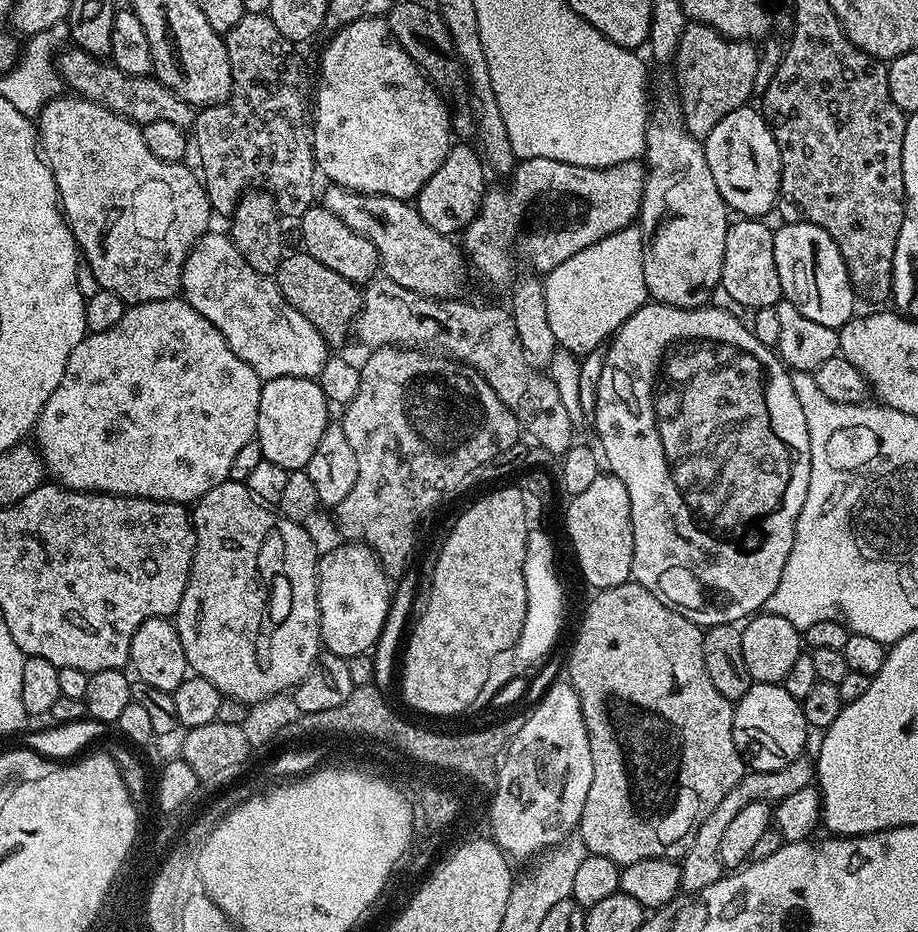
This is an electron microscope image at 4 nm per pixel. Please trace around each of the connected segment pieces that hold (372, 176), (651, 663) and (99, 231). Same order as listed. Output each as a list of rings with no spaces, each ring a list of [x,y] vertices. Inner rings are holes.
[[[371,19],[350,22],[333,35],[332,41],[324,48],[324,57],[320,60],[320,89],[316,92],[316,124],[311,125],[312,153],[316,156],[319,171],[329,176],[331,183],[337,188],[347,188],[350,192],[358,192],[361,196],[389,196],[399,200],[411,201],[426,186],[430,174],[442,166],[446,154],[454,143],[454,120],[448,116],[445,97],[436,90],[436,85],[421,72],[419,66],[402,50],[402,46],[390,34],[387,19]]]
[[[629,582],[613,588],[601,588],[588,604],[584,617],[580,620],[580,629],[576,632],[576,641],[572,644],[572,653],[568,656],[567,679],[574,686],[580,699],[582,718],[586,722],[586,734],[590,738],[590,754],[594,758],[594,782],[590,782],[590,794],[586,794],[586,806],[582,806],[578,825],[579,839],[588,847],[589,853],[602,855],[619,866],[642,862],[642,858],[666,858],[679,861],[688,853],[694,842],[694,834],[698,834],[698,826],[710,818],[710,812],[726,798],[734,786],[743,778],[746,771],[746,760],[734,742],[732,727],[734,718],[733,701],[726,699],[718,692],[714,682],[710,682],[710,674],[706,674],[706,658],[702,654],[704,632],[701,625],[695,624],[684,613],[663,602],[650,590],[640,584]]]
[[[61,94],[57,98],[51,99],[41,109],[38,115],[38,143],[49,170],[54,174],[58,204],[68,222],[68,229],[72,232],[72,237],[76,239],[79,255],[82,257],[83,263],[88,264],[90,270],[94,270],[94,278],[98,278],[101,289],[113,291],[128,306],[142,302],[173,299],[181,291],[182,270],[188,257],[188,251],[199,242],[205,232],[209,231],[211,224],[208,223],[212,218],[214,219],[214,211],[208,201],[207,190],[201,177],[195,171],[192,173],[187,168],[187,163],[171,164],[162,162],[162,158],[154,158],[154,154],[150,154],[150,149],[146,146],[144,129],[135,120],[130,120],[127,116],[120,116],[106,106],[95,104],[92,100],[86,100],[83,96],[75,94]]]

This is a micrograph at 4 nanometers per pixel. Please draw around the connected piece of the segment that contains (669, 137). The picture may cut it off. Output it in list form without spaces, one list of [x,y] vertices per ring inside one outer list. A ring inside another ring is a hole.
[[[675,91],[660,92],[651,101],[644,146],[646,175],[638,227],[644,233],[644,273],[649,297],[655,303],[679,308],[705,307],[720,283],[730,209],[724,203],[722,194],[718,194],[718,186],[714,186],[714,174],[710,174],[710,166],[706,166],[703,143],[689,134],[684,125],[684,111],[680,108],[680,98]]]

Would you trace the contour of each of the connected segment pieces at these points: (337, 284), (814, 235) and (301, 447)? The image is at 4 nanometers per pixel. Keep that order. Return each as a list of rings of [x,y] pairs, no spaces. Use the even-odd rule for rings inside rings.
[[[303,250],[289,251],[284,261],[278,266],[274,281],[280,288],[285,300],[294,310],[306,316],[307,321],[318,330],[329,346],[343,342],[353,331],[356,315],[360,312],[362,292],[342,274],[330,270],[330,266],[322,266],[318,258],[314,258]]]
[[[797,219],[796,224],[784,224],[773,231],[774,238],[774,266],[778,266],[778,282],[784,291],[783,299],[794,302],[800,313],[806,314],[814,322],[822,326],[830,326],[837,330],[845,327],[848,321],[857,315],[858,297],[852,288],[852,283],[846,270],[846,262],[838,250],[838,242],[822,230],[822,226],[809,224],[808,221]]]
[[[276,377],[263,381],[255,435],[255,439],[260,441],[263,459],[289,470],[307,469],[330,422],[328,408],[330,401],[315,379]]]

